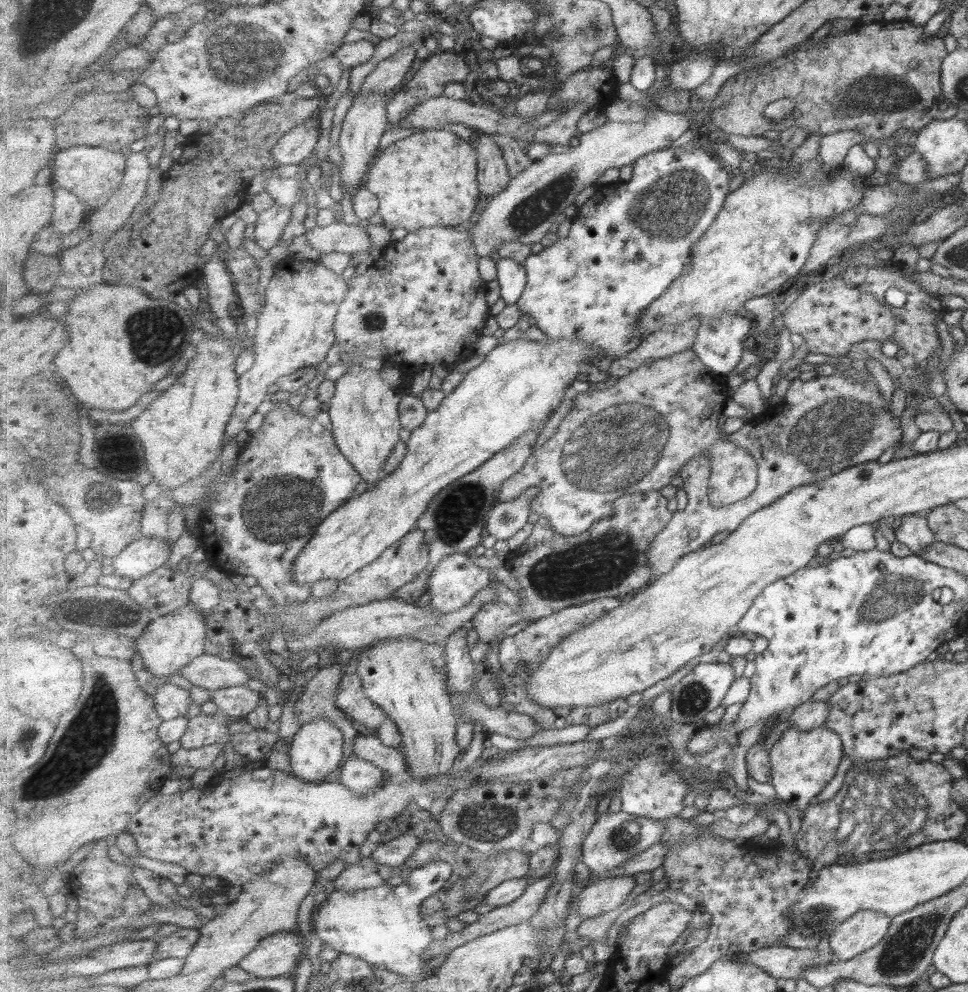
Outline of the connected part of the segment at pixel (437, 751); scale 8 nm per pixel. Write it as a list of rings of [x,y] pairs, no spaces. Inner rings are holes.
[[[411,638],[382,639],[375,646],[365,647],[359,658],[357,674],[364,684],[368,697],[378,704],[398,726],[403,737],[401,752],[404,752],[409,774],[415,779],[429,779],[449,773],[453,764],[463,754],[457,744],[458,720],[449,691],[448,668],[443,643],[431,644]]]

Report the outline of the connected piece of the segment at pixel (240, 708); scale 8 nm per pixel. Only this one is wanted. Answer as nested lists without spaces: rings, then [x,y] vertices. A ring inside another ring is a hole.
[[[246,685],[214,690],[210,692],[210,698],[220,712],[234,718],[245,718],[260,707],[264,699],[257,690],[251,690]]]

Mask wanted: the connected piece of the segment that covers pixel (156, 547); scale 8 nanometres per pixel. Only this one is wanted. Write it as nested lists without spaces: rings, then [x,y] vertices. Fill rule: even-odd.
[[[140,537],[114,559],[116,574],[137,580],[165,566],[171,558],[171,546],[159,538]]]

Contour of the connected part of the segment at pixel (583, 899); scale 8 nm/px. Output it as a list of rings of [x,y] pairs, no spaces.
[[[634,876],[602,880],[577,891],[574,905],[581,920],[601,915],[626,904],[626,898],[635,888]]]

